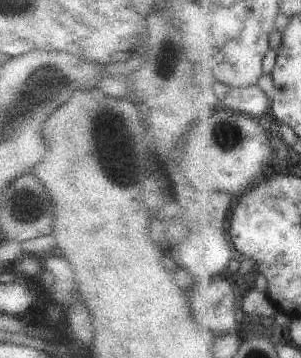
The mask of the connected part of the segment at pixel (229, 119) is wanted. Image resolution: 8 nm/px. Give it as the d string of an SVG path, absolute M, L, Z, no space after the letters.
M218 108L211 117L194 122L185 136L186 152L180 162L181 171L184 178L201 191L210 189L241 197L250 186L256 186L264 178L266 168L276 154L264 126L256 118L234 109Z

